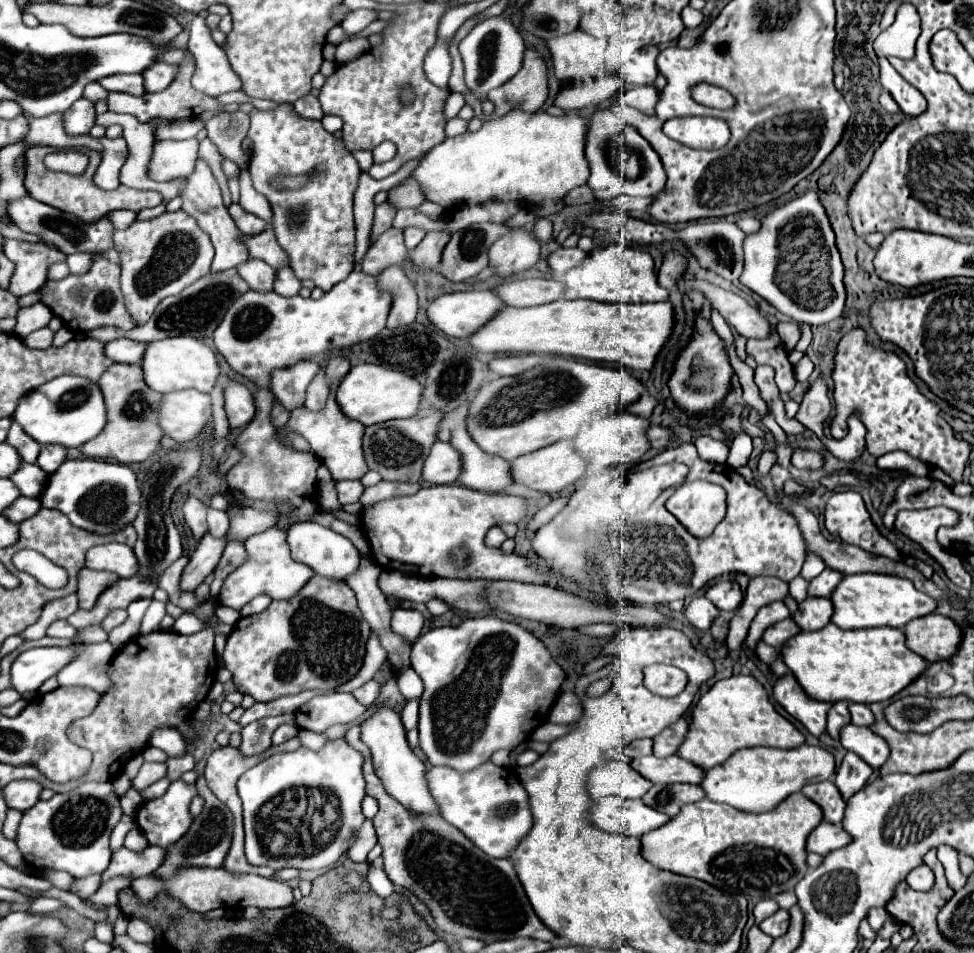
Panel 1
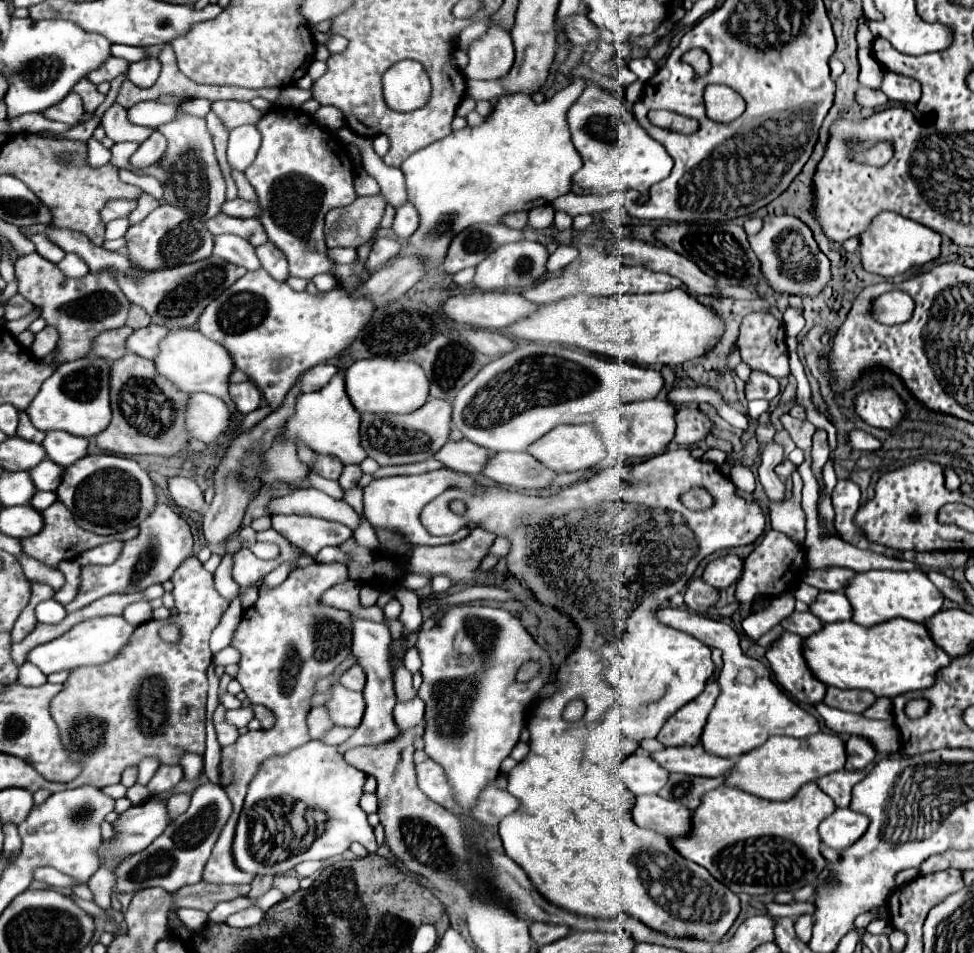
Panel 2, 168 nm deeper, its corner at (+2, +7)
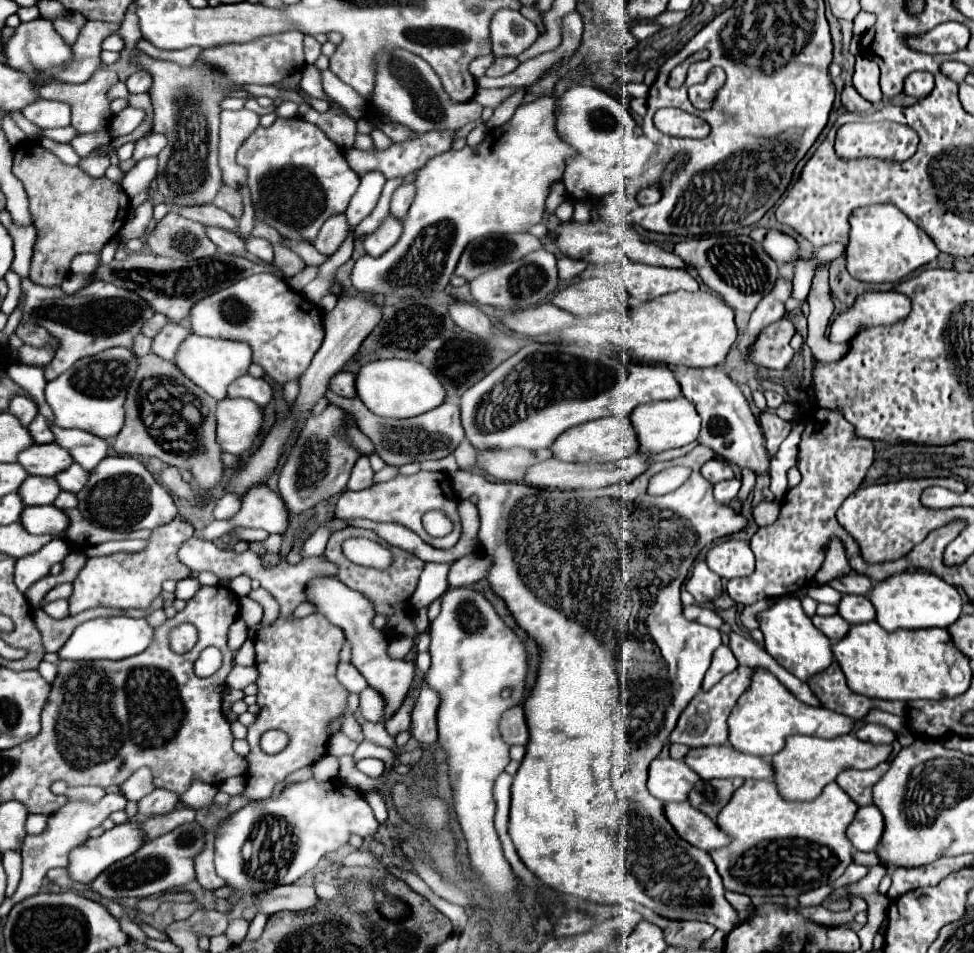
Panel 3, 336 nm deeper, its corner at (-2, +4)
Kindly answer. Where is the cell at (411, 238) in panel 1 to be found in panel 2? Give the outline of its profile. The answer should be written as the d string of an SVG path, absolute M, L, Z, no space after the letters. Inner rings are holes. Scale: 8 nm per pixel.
M403 203L395 209L395 219L393 219L393 231L399 239L409 239L415 233L417 227L417 211L411 203Z

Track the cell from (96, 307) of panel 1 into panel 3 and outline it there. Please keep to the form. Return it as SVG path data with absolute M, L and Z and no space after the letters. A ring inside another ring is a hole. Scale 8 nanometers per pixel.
M29 278L21 280L21 288L27 294L21 322L41 324L51 336L59 340L55 358L45 366L47 380L61 376L77 360L95 356L107 348L131 348L133 336L139 334L141 324L153 316L153 310L145 306L145 300L141 300L137 294L103 280L93 280L89 286L81 288L75 294L65 294L59 286L35 284Z

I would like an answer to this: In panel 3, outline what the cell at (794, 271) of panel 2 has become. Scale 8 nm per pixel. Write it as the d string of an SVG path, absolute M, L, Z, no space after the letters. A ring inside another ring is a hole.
M769 230L765 240L763 240L763 250L775 260L775 262L797 262L799 256L799 244L795 238L791 238L789 234L783 234L781 230Z

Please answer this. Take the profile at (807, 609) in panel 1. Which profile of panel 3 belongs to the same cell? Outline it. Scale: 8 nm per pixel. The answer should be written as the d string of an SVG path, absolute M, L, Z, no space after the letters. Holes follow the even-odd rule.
M843 596L837 604L837 614L849 624L871 622L875 618L875 608L867 596Z

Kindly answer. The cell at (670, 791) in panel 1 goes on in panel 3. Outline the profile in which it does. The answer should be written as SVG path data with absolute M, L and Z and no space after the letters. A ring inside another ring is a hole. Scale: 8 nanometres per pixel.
M729 778L729 780L699 780L691 788L687 802L707 814L709 818L715 818L719 808L723 808L729 800L729 796L743 784L743 780Z

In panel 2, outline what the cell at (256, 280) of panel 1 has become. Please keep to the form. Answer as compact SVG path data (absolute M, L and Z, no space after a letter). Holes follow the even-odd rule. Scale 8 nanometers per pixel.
M215 235L213 253L223 257L229 263L245 267L247 271L255 271L261 267L259 259L255 255L255 247L237 235Z

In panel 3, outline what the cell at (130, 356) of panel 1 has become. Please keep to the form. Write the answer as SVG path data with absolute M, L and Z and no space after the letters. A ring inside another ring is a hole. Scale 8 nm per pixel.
M167 324L159 330L159 334L153 338L151 344L151 352L161 356L163 360L173 360L181 340L185 340L185 336L189 336L189 328L183 324Z

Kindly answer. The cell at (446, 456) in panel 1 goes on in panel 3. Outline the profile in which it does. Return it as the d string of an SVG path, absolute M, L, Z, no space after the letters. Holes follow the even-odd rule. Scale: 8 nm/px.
M509 448L509 450L483 450L477 452L475 466L501 482L519 482L523 472L537 464L551 458L549 450L523 450L523 448Z

